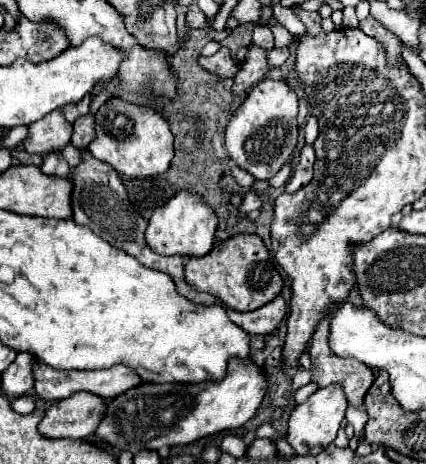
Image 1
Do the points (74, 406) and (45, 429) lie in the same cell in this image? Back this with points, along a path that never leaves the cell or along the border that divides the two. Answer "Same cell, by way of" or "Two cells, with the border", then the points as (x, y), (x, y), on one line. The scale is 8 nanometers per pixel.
Same cell, by way of (59, 417)

